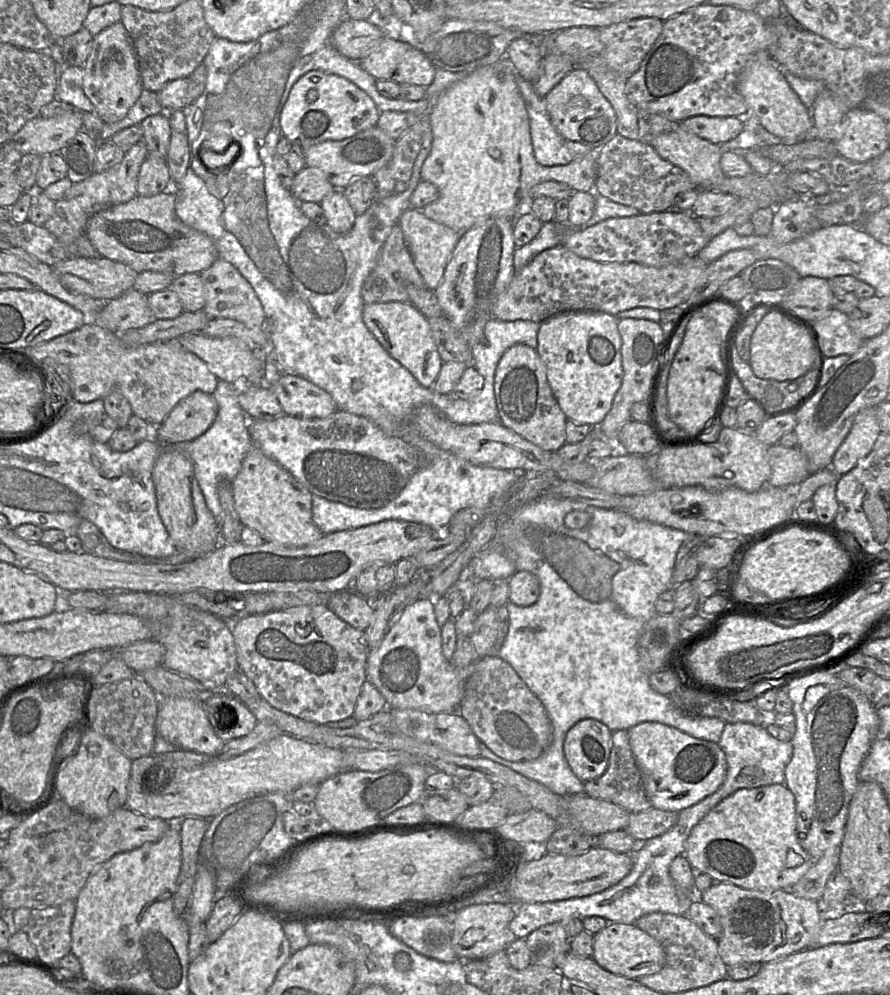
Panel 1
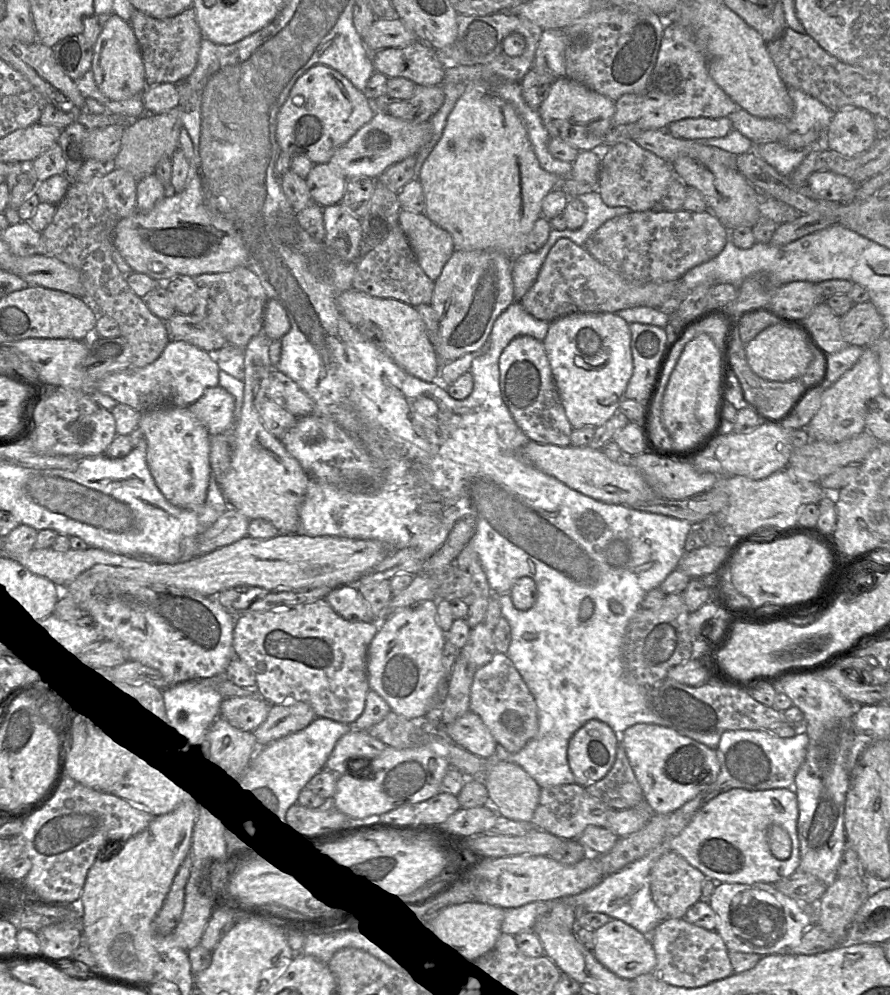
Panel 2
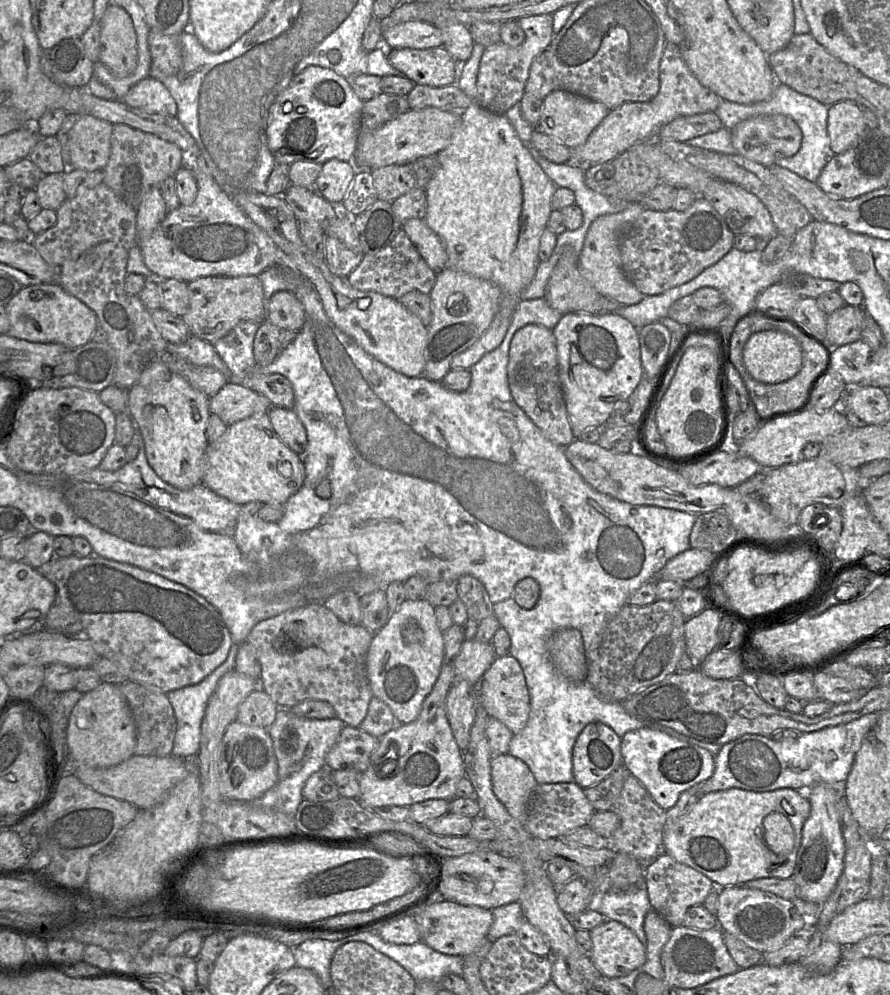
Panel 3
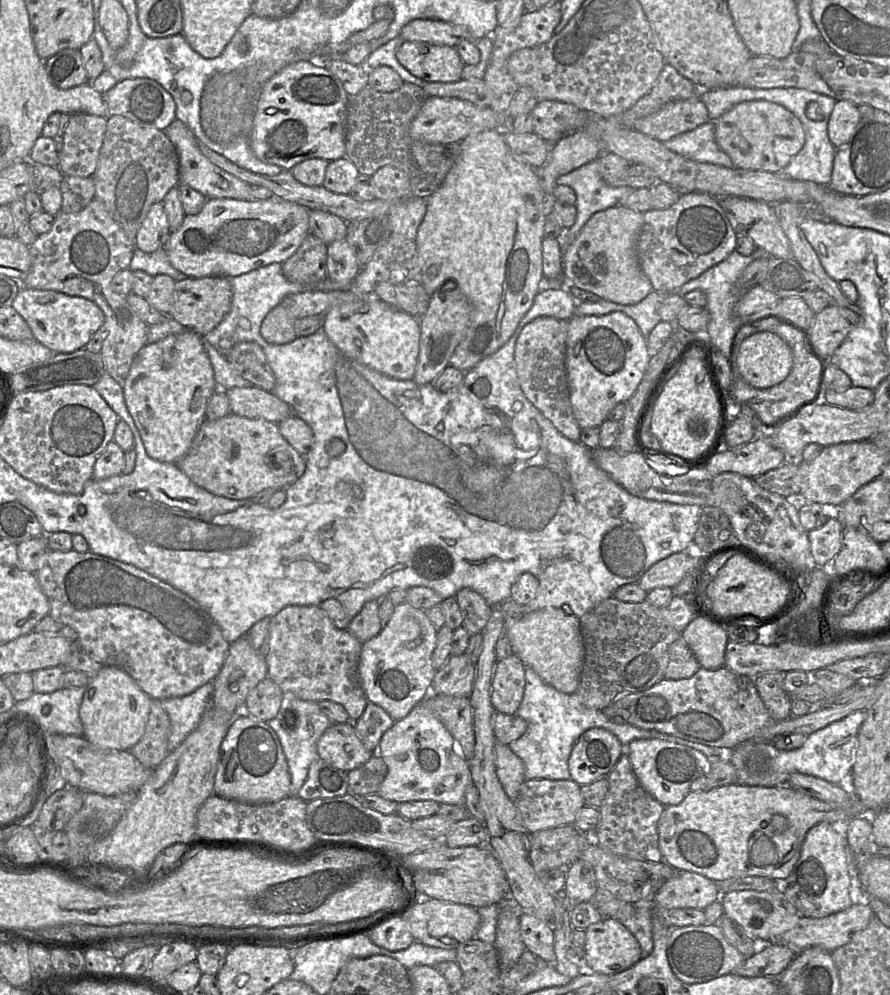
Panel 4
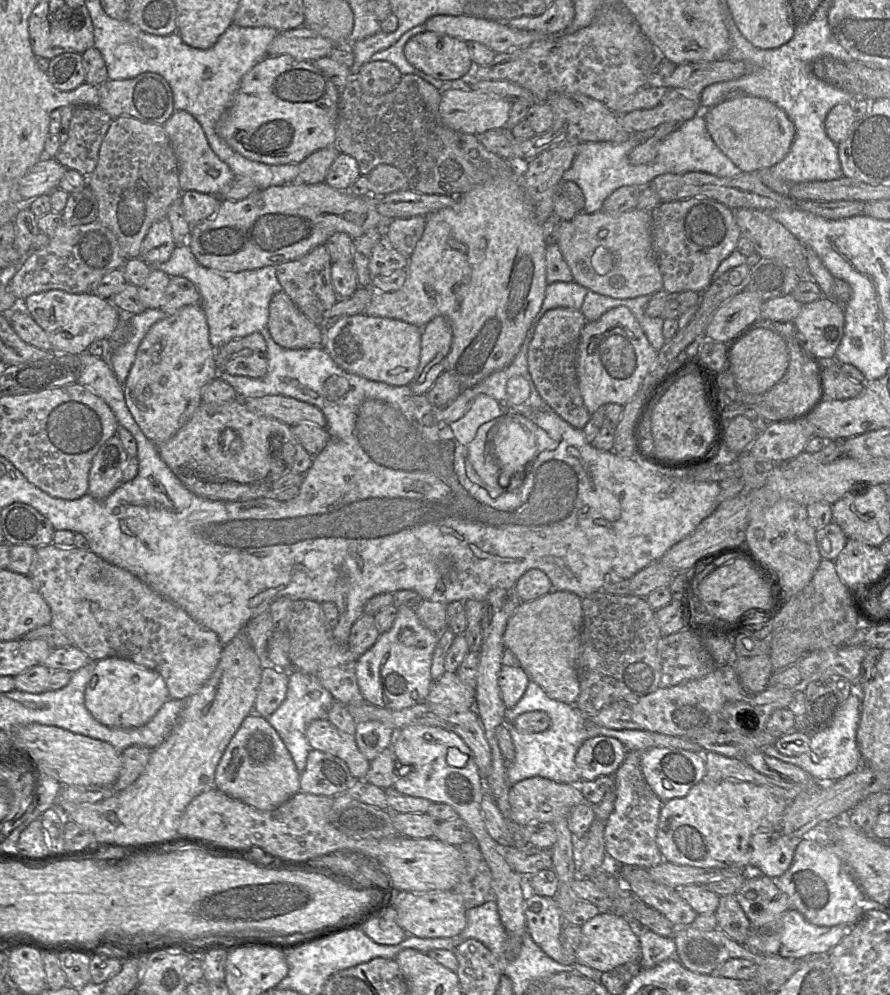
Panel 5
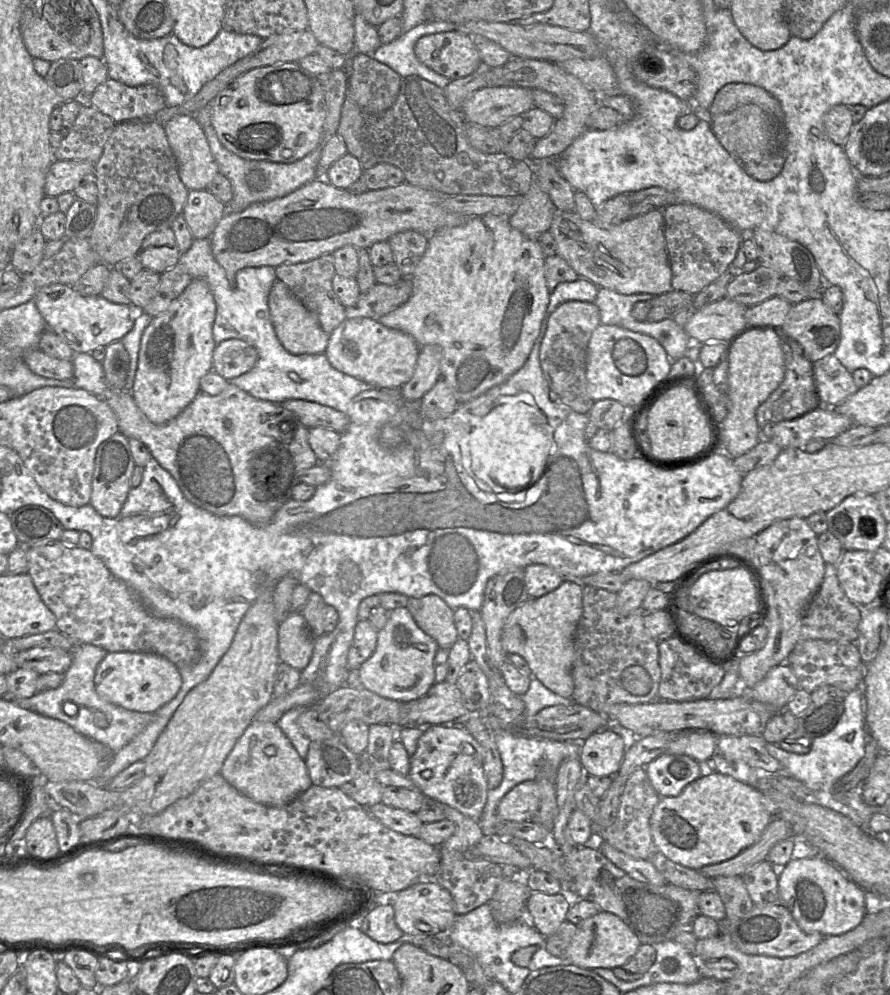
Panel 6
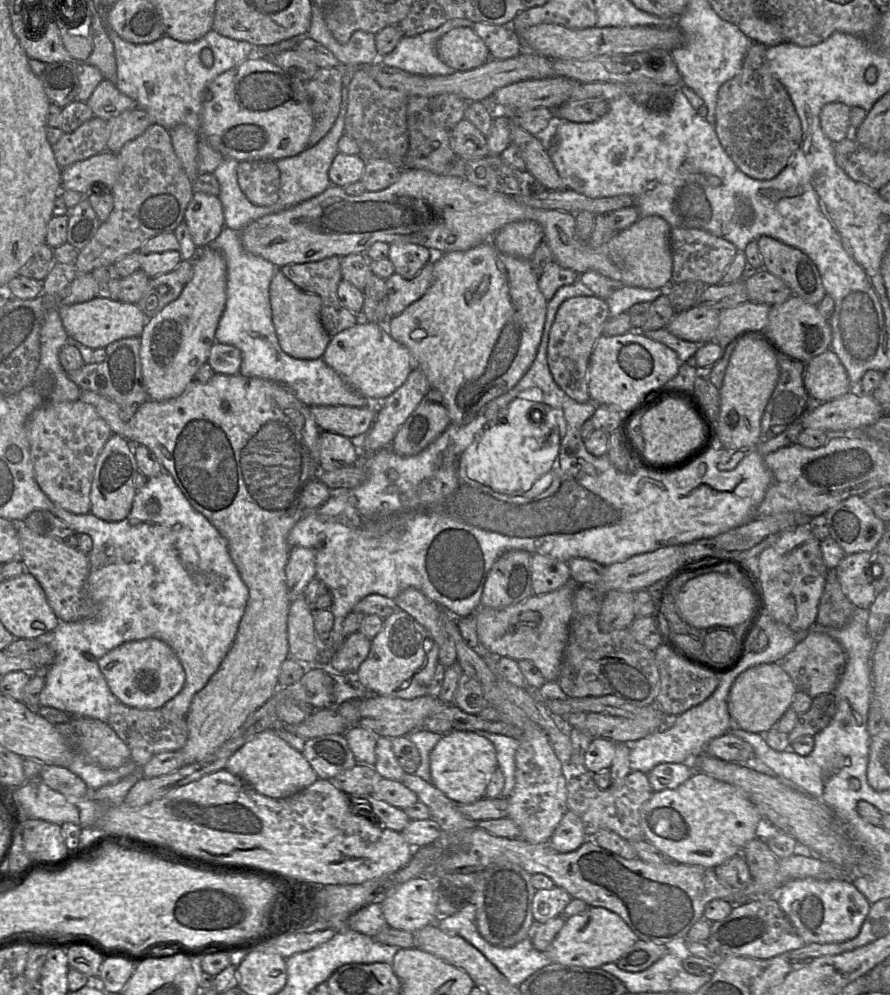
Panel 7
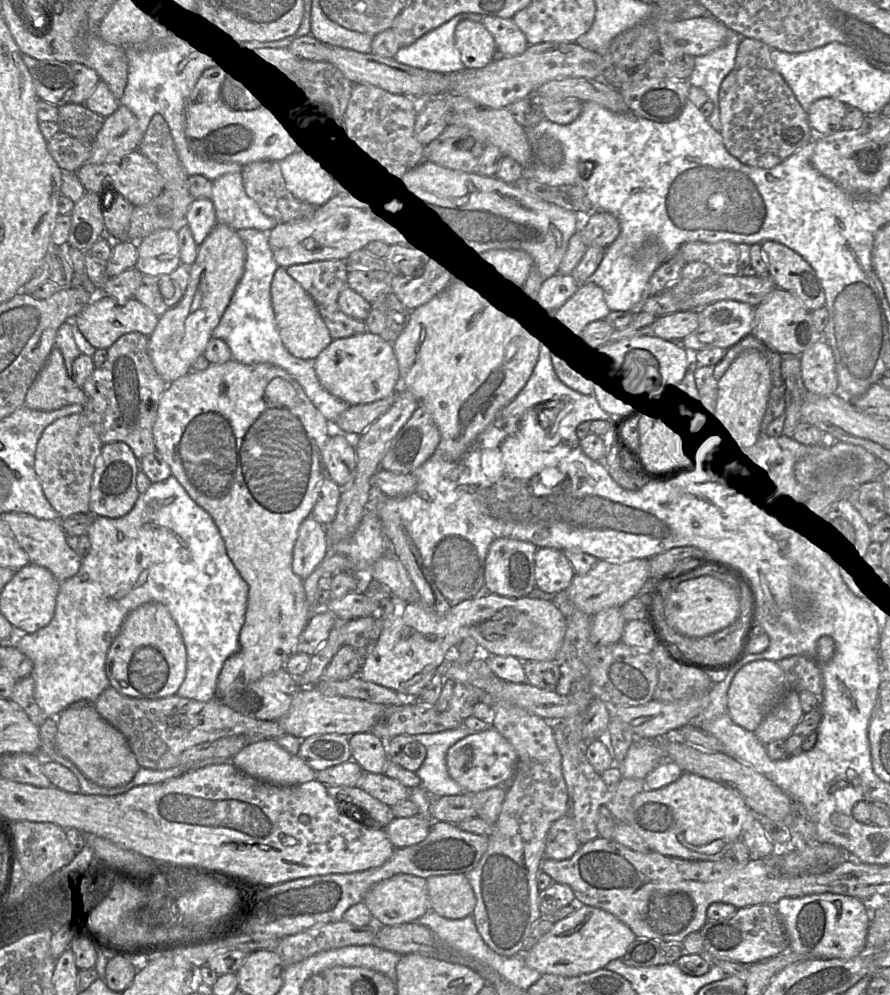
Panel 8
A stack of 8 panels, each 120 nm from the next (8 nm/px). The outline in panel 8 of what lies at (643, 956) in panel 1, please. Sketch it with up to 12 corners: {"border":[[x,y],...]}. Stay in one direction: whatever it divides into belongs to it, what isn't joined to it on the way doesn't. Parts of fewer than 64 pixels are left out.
{"border":[[580,904],[523,955],[573,977],[621,959],[635,939],[615,915]]}

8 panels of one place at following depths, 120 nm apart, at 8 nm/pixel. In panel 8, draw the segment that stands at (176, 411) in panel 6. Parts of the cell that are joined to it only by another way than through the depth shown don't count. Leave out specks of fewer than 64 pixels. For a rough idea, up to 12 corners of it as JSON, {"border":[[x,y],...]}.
{"border":[[217,223],[148,352],[167,383],[192,371],[241,280],[246,247]]}

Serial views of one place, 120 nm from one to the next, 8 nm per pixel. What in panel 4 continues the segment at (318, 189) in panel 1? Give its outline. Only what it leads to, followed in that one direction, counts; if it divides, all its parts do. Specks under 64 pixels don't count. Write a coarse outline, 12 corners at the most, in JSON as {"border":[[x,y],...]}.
{"border":[[344,156],[329,161],[322,186],[349,194],[359,175]]}

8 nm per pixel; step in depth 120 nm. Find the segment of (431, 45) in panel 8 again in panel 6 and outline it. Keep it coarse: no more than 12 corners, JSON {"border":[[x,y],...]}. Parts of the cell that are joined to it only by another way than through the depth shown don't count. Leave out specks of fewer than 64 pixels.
{"border":[[448,21],[424,22],[372,58],[402,78],[419,76],[444,89],[451,81],[422,64],[414,47],[423,36],[456,30]]}

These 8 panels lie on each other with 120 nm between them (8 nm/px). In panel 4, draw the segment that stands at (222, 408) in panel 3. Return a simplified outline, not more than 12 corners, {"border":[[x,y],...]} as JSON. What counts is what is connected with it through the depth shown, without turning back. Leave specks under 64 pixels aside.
{"border":[[261,388],[225,392],[230,413],[280,423],[290,405]]}

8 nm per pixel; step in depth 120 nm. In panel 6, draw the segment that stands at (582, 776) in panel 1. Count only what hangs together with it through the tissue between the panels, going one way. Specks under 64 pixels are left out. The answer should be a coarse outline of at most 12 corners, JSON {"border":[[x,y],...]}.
{"border":[[618,727],[581,742],[588,776],[613,777],[625,754]]}

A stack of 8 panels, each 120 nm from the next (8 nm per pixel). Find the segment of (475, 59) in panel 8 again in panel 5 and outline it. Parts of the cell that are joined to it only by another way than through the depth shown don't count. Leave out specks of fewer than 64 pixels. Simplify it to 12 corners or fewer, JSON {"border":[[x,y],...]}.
{"border":[[435,32],[413,36],[404,55],[446,83],[474,68],[467,42]]}

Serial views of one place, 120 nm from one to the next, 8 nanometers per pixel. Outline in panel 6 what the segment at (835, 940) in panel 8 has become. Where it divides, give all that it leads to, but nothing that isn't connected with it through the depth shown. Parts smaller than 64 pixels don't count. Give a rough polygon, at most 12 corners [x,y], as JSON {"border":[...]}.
{"border":[[822,856],[778,869],[779,902],[805,932],[856,928],[865,891]]}

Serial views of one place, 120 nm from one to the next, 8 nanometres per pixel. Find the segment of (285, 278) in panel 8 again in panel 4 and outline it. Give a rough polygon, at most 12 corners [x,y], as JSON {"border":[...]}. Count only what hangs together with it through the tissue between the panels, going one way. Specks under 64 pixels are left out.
{"border":[[279,303],[264,318],[260,334],[270,344],[297,338],[293,318]]}

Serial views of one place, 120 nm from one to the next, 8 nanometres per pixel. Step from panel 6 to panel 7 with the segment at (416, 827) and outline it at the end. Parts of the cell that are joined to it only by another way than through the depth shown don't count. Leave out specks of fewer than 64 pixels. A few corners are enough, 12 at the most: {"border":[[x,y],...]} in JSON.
{"border":[[371,794],[348,795],[350,807],[368,806],[377,823],[401,832],[410,821],[404,810]]}

